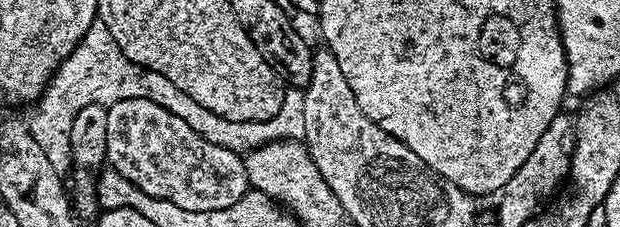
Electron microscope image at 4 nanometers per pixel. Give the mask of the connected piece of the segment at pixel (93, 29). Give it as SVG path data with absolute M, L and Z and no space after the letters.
M100 17L94 20L88 32L82 37L80 44L73 49L70 57L64 60L58 75L59 77L53 78L52 82L48 84L42 98L39 100L38 106L40 108L32 116L27 116L26 122L30 133L34 137L34 141L38 141L38 145L42 145L50 165L54 165L54 169L61 176L65 174L64 131L68 131L68 123L74 125L74 117L78 117L78 109L82 109L91 103L111 105L128 99L154 101L156 105L169 109L170 113L182 118L190 125L190 129L194 129L199 135L206 137L208 141L216 145L222 145L239 155L278 141L303 142L306 135L306 109L303 88L285 88L282 108L278 109L278 113L274 117L268 118L264 122L226 121L226 117L218 117L218 113L210 113L210 109L198 105L198 101L194 101L193 98L186 97L186 93L182 93L182 89L178 89L178 85L173 85L170 81L166 81L166 77L162 77L162 73L147 71L145 67L140 67L134 61L127 59L122 53L122 49L118 49L118 41L114 41L114 37L110 37L110 29L106 29L104 19Z

